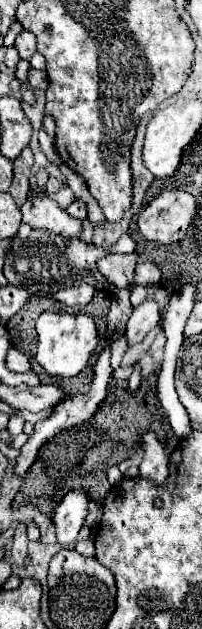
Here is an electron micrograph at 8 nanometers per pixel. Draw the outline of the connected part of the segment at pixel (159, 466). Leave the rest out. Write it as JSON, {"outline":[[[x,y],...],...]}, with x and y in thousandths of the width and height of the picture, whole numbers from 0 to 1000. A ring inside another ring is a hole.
{"outline":[[[723,687],[703,693],[703,712],[713,712],[713,731],[693,738],[693,757],[792,769],[792,763],[832,757],[832,725],[812,719],[812,709],[782,690]]]}

